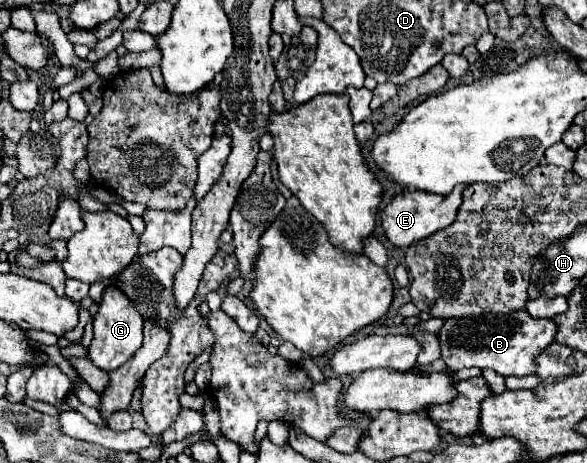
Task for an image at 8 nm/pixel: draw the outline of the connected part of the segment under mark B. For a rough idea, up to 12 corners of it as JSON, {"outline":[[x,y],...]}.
{"outline":[[527,310],[451,318],[439,332],[449,370],[529,376],[555,342]]}

